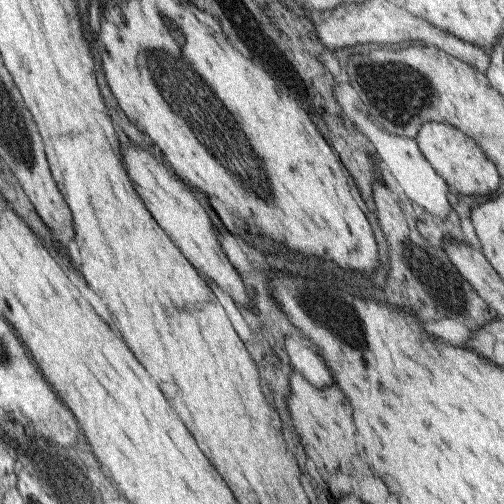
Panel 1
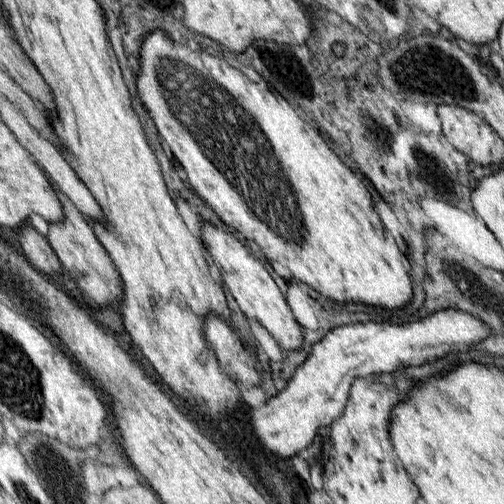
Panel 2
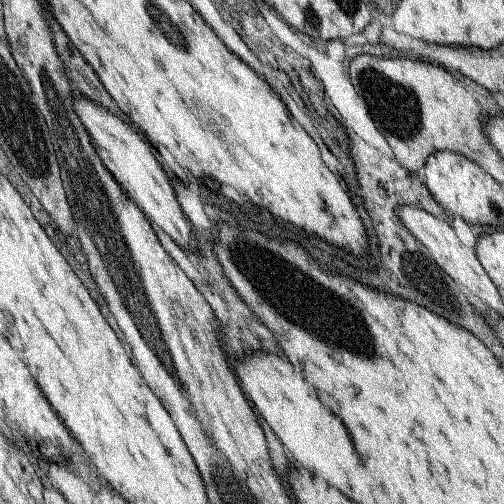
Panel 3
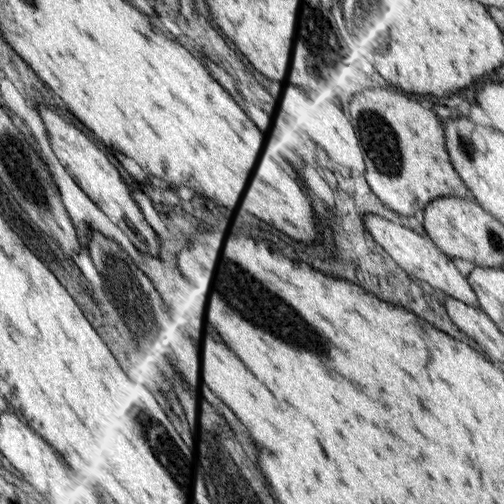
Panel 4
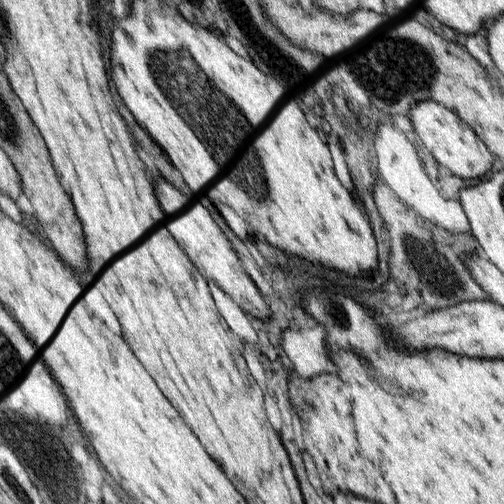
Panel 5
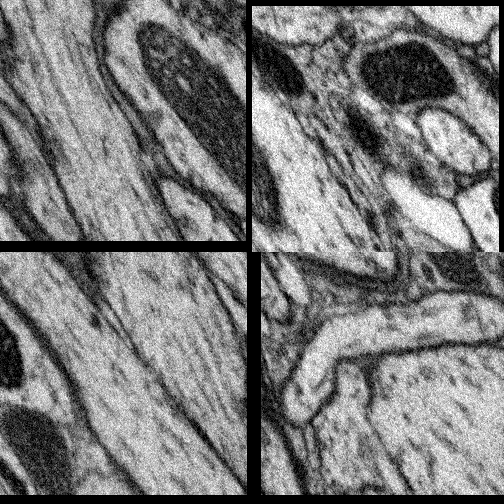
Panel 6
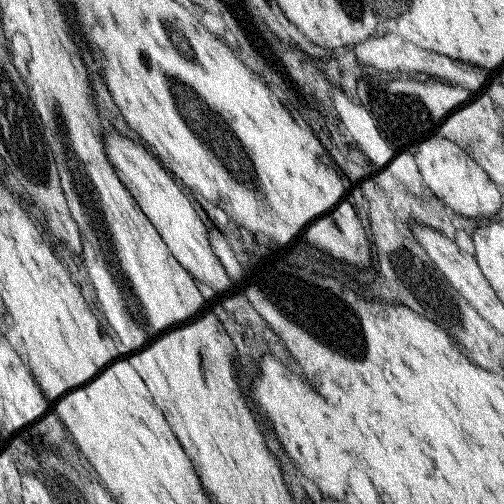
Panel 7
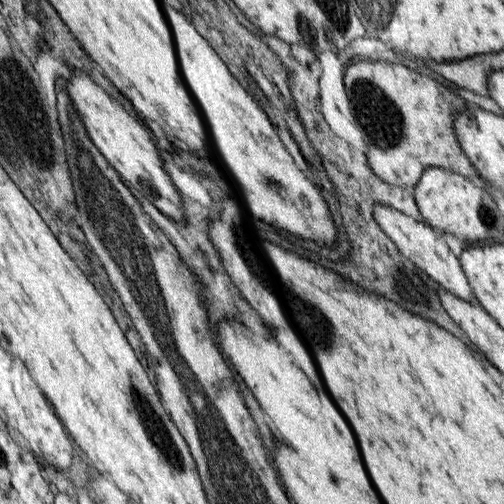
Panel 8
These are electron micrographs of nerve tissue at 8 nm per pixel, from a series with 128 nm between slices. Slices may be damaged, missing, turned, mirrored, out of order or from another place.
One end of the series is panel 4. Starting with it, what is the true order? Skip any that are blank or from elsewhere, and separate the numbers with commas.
4, 8, 3, 7, 1, 5, 6, 2

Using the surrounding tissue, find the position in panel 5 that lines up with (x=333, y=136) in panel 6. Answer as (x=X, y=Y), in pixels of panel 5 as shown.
(x=328, y=119)

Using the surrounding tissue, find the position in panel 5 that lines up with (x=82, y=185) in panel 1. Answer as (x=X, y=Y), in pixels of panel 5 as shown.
(x=91, y=195)

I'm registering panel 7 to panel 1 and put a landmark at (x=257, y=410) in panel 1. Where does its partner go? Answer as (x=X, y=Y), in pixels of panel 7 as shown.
(x=248, y=411)

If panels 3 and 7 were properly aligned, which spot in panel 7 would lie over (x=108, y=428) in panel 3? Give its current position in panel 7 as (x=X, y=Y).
(x=99, y=427)

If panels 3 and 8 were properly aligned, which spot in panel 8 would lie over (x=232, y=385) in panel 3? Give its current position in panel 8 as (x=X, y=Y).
(x=237, y=380)

